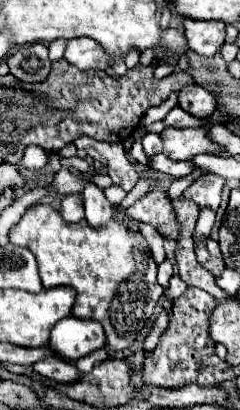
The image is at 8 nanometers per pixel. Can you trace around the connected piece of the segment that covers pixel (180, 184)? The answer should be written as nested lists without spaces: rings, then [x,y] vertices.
[[[198,168],[194,170],[191,174],[183,178],[174,179],[168,190],[169,197],[175,199],[181,196],[183,194],[183,191],[188,188],[188,183],[192,183],[194,179],[198,178],[205,172],[205,170]]]

